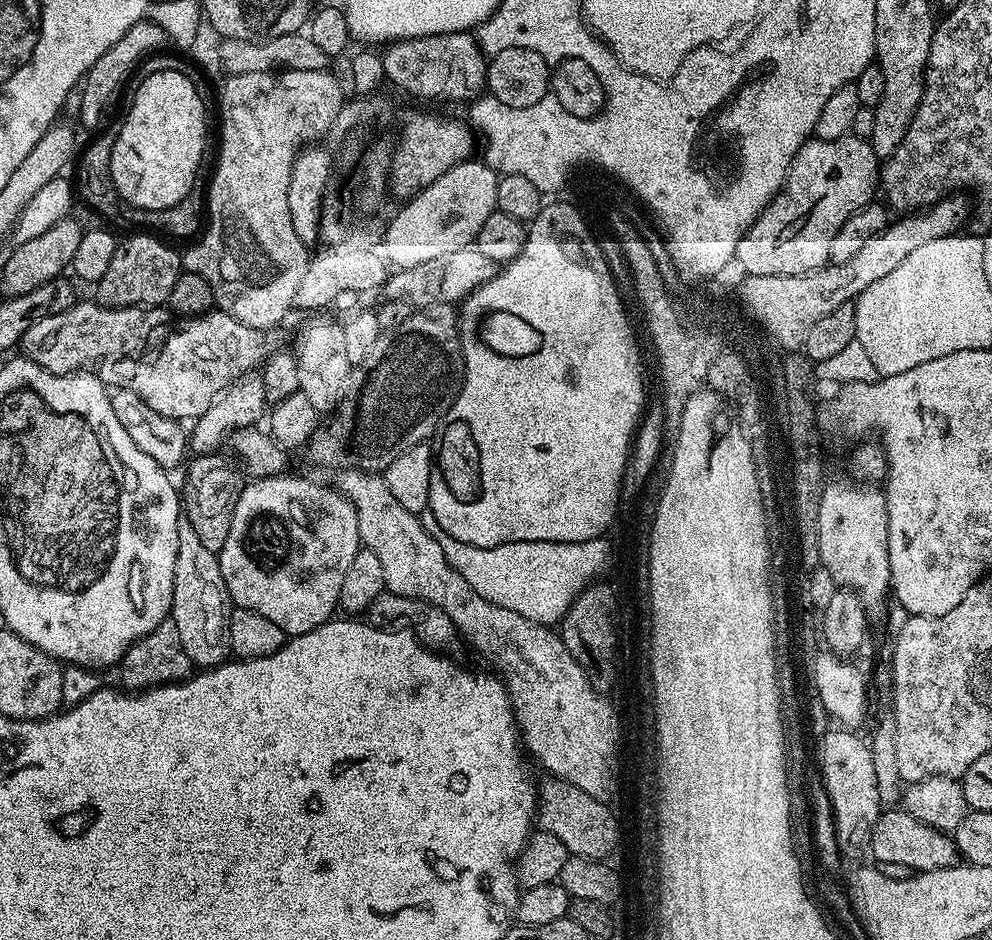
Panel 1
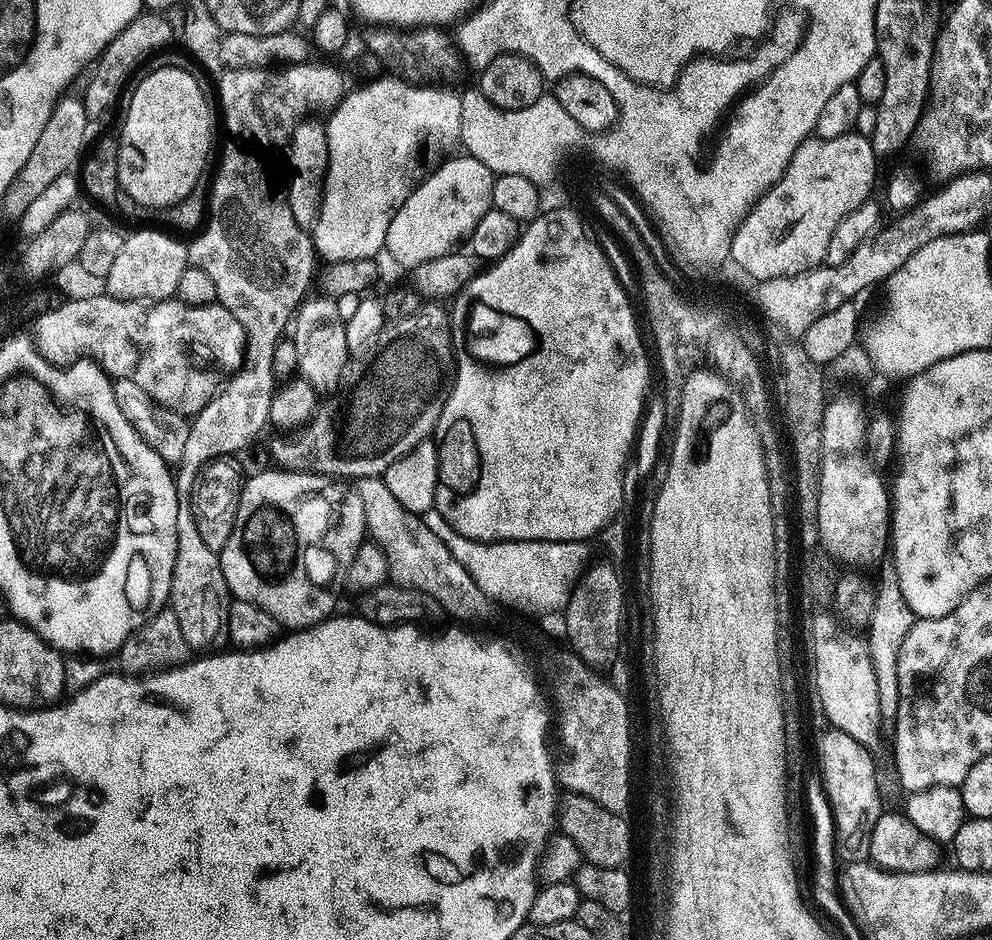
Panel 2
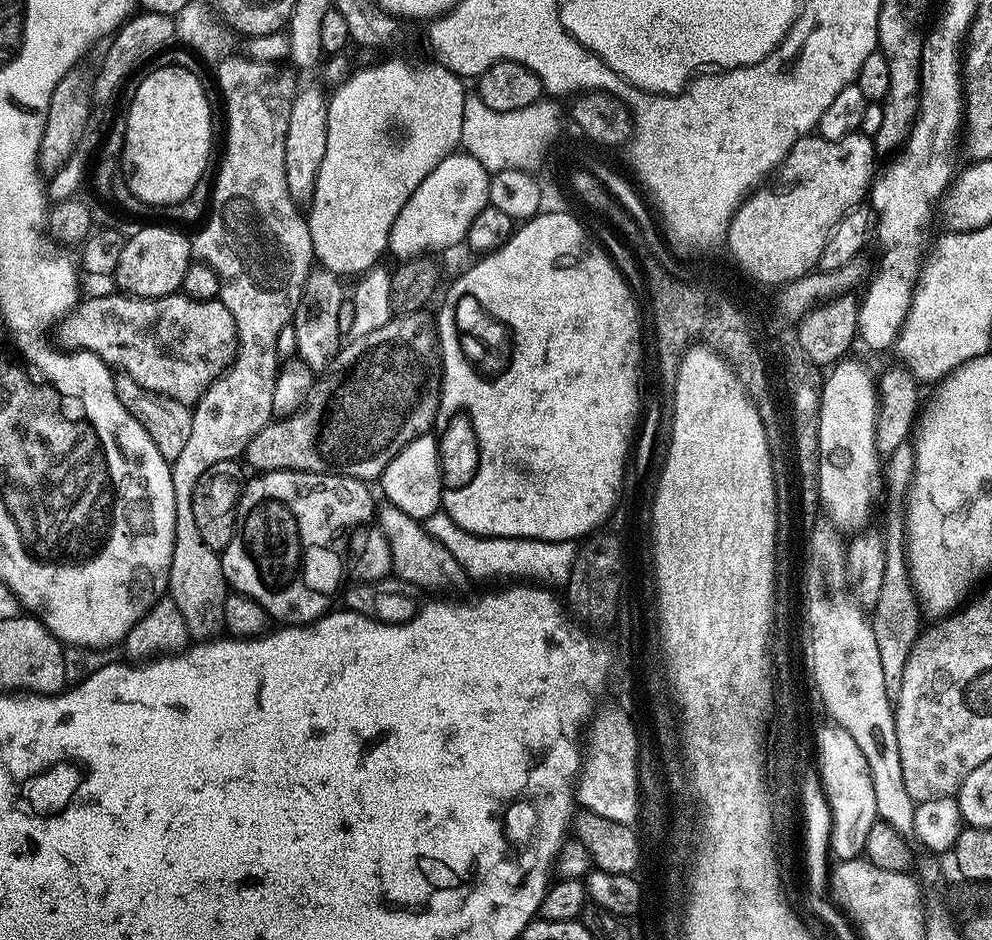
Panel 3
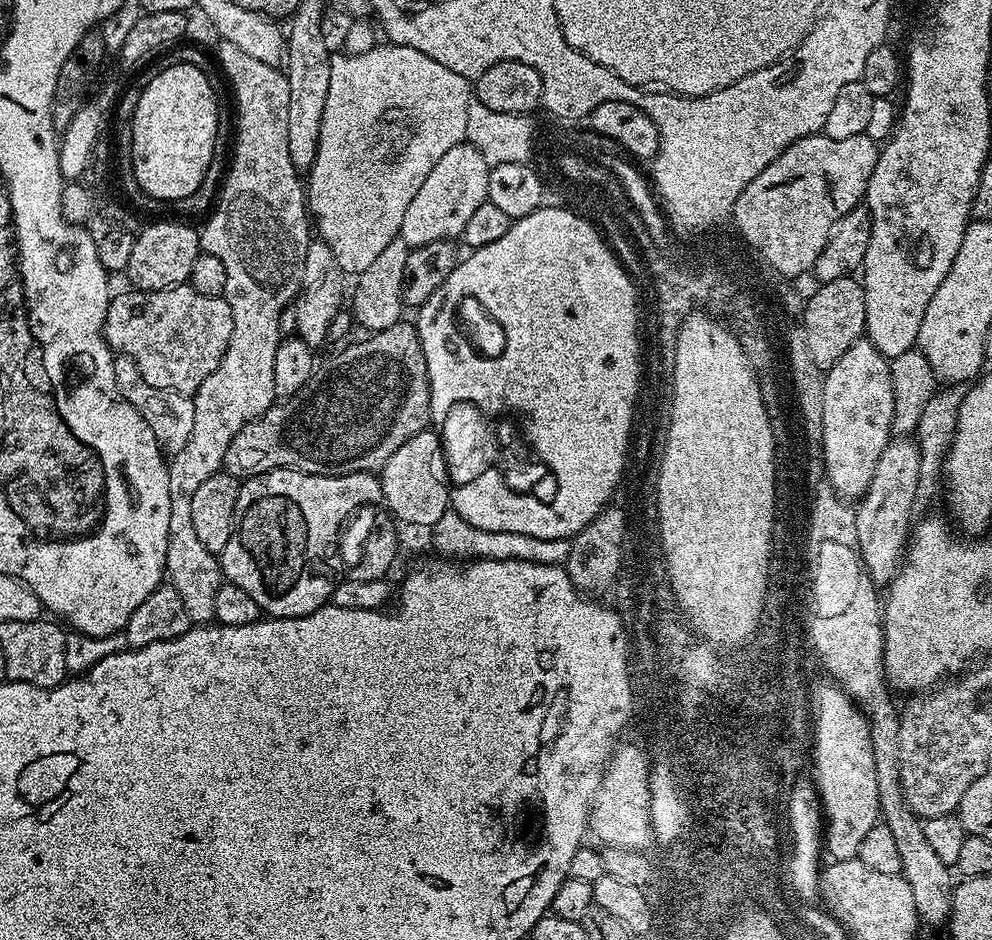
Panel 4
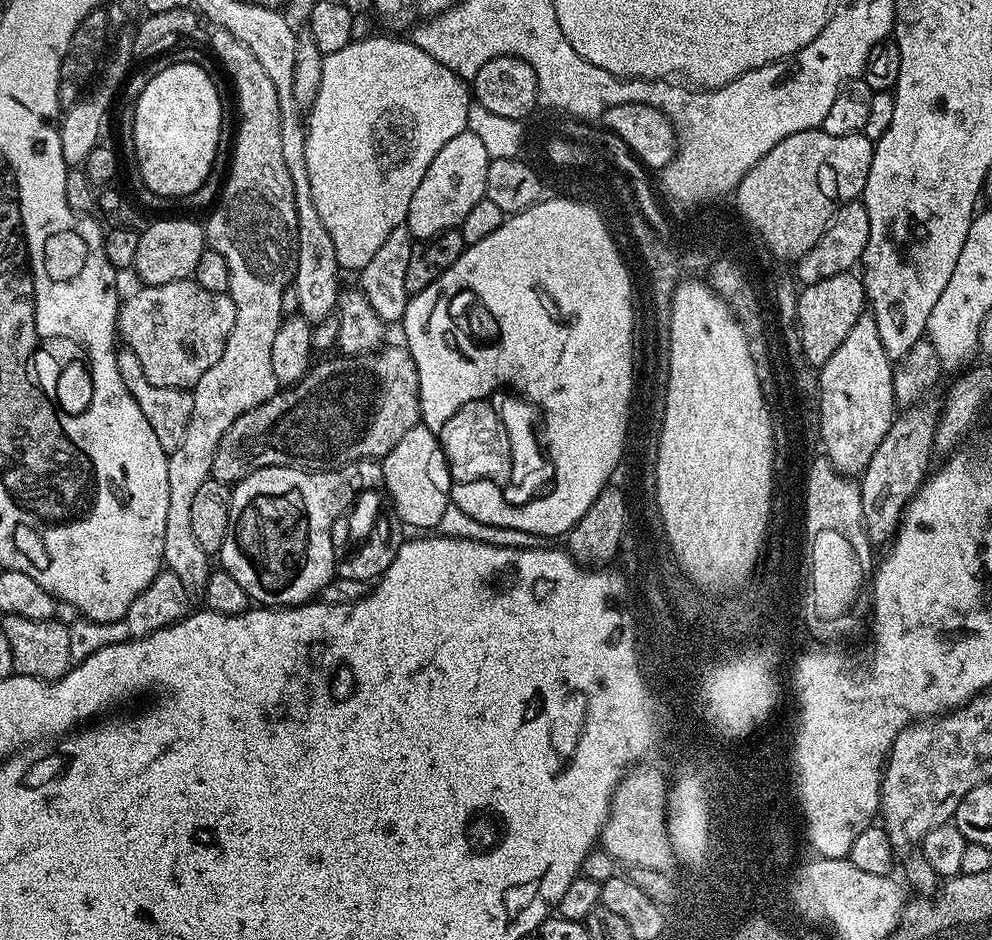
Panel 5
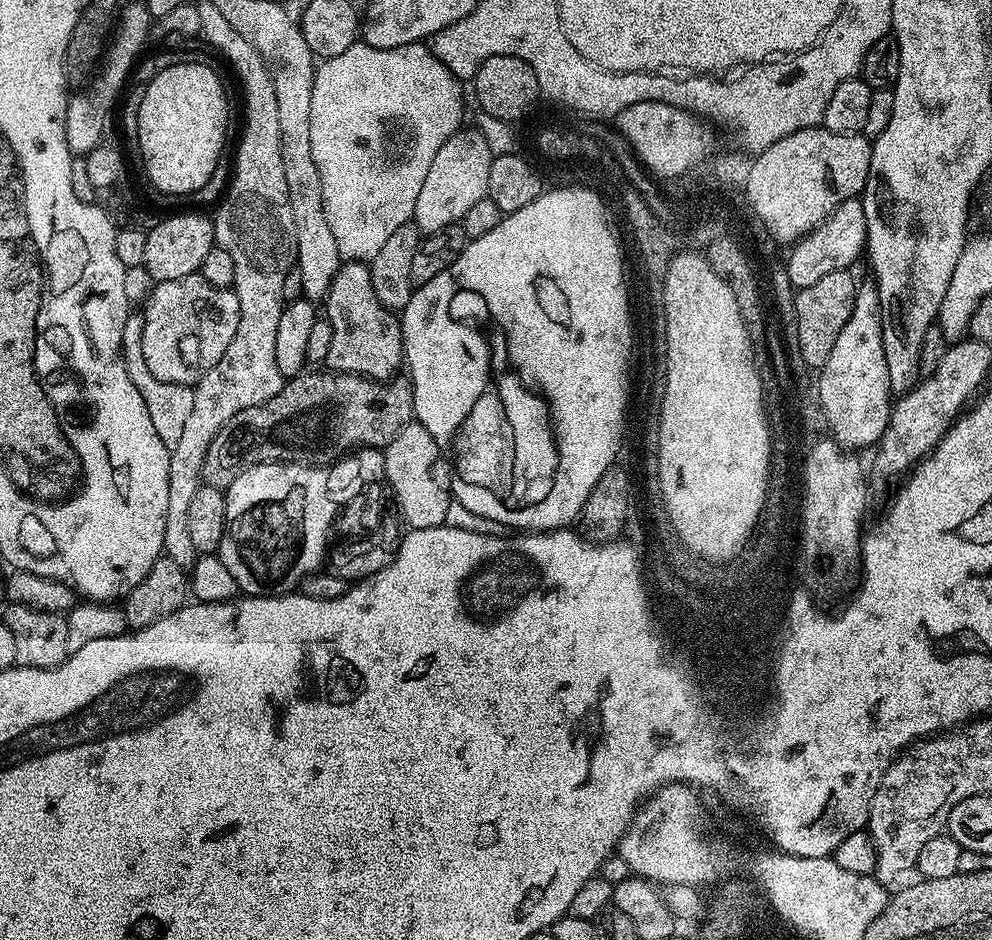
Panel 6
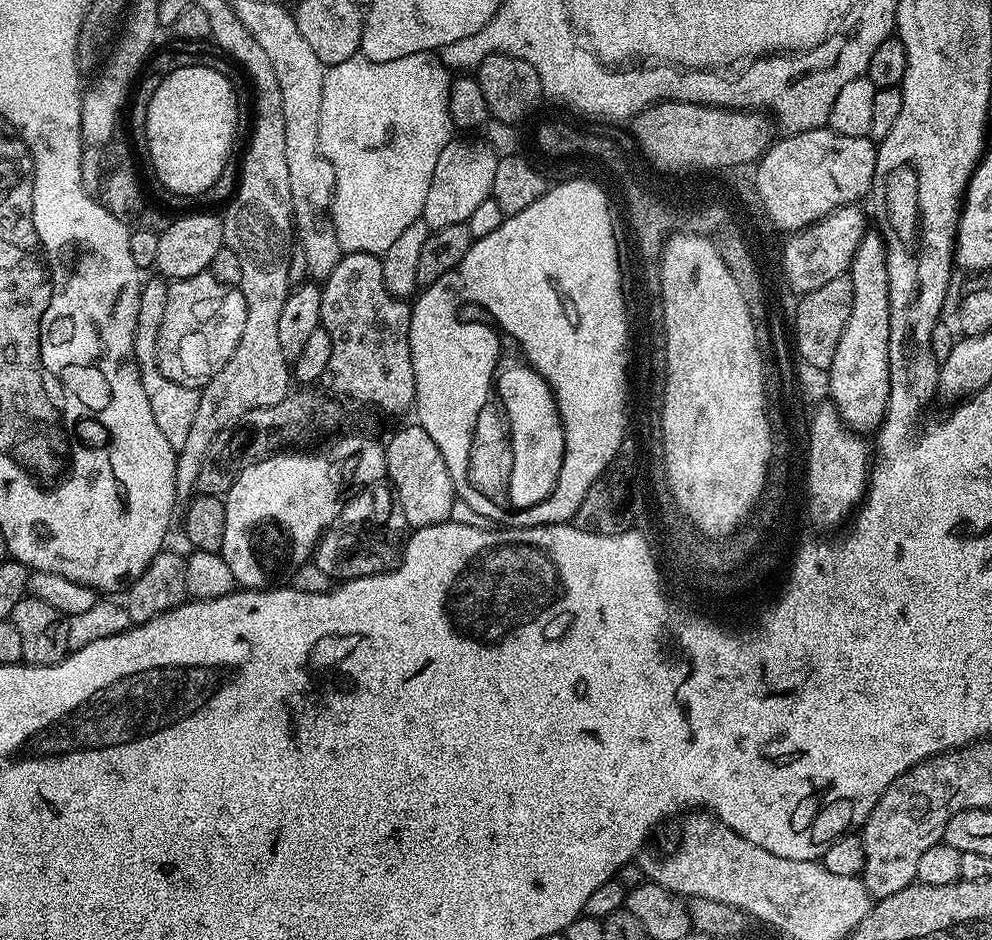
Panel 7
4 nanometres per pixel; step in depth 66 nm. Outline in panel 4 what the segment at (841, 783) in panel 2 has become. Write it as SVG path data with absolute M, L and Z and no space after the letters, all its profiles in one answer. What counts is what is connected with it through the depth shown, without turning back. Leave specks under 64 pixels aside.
M827 683L810 696L814 741L818 744L818 779L823 787L819 805L826 821L826 852L832 860L855 860L860 855L862 838L881 819L880 803L876 800L874 754L867 716L835 683Z

